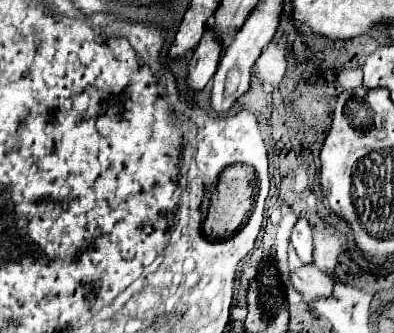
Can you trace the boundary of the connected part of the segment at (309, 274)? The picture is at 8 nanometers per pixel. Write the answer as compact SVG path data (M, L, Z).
M303 266L301 270L293 272L291 284L303 296L303 302L307 304L309 312L313 312L313 304L319 298L329 298L333 294L335 280L329 274L317 270L315 266Z

